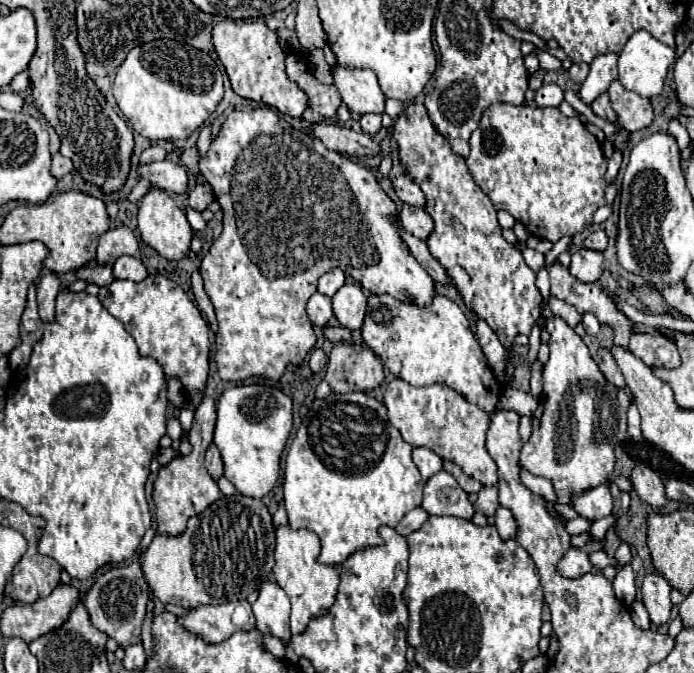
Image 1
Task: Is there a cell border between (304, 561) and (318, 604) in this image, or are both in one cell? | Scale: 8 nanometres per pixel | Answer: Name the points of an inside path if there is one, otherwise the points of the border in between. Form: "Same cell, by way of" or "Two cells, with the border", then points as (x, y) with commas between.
Same cell, by way of (309, 584)

